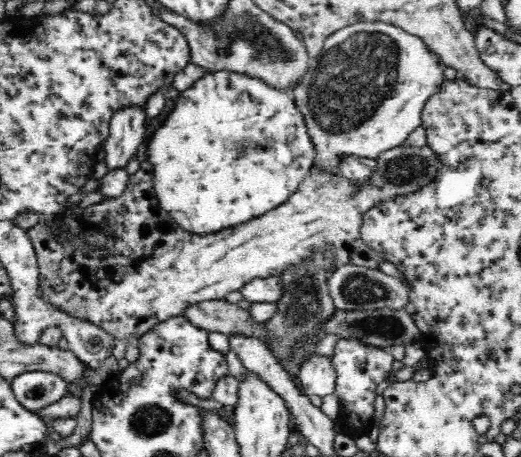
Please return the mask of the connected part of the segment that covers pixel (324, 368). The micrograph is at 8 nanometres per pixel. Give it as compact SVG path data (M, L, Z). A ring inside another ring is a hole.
M312 355L302 364L297 377L304 395L314 394L322 398L336 392L336 371L330 357Z

